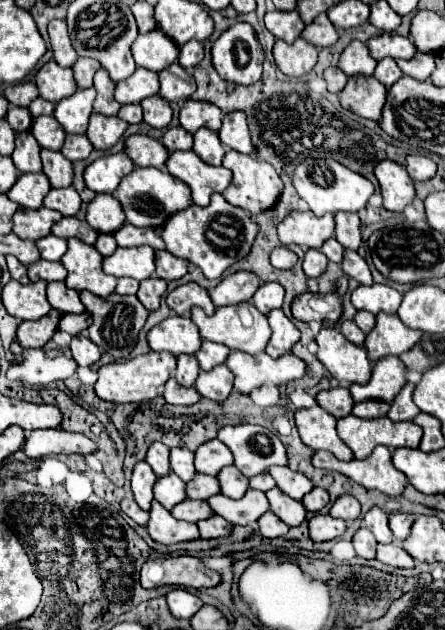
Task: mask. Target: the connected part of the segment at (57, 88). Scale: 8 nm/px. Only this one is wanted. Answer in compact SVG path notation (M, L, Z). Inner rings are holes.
M49 60L39 68L39 72L35 76L35 86L39 88L39 96L53 104L75 94L75 90L77 90L73 70L61 68L55 60Z

